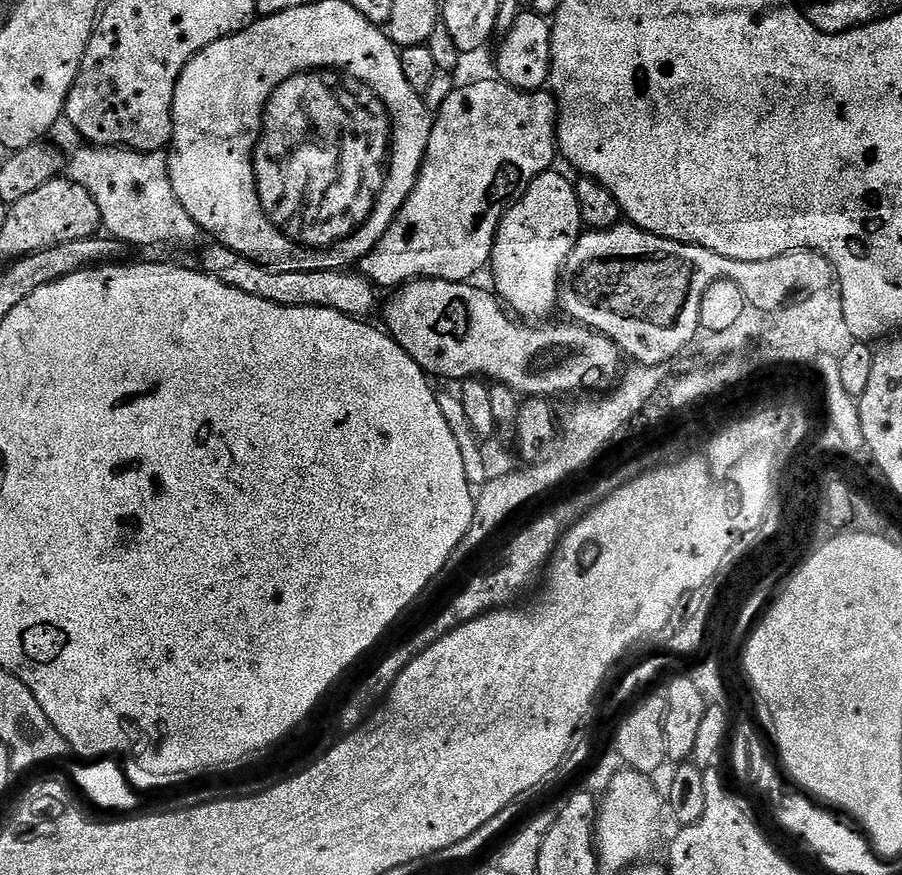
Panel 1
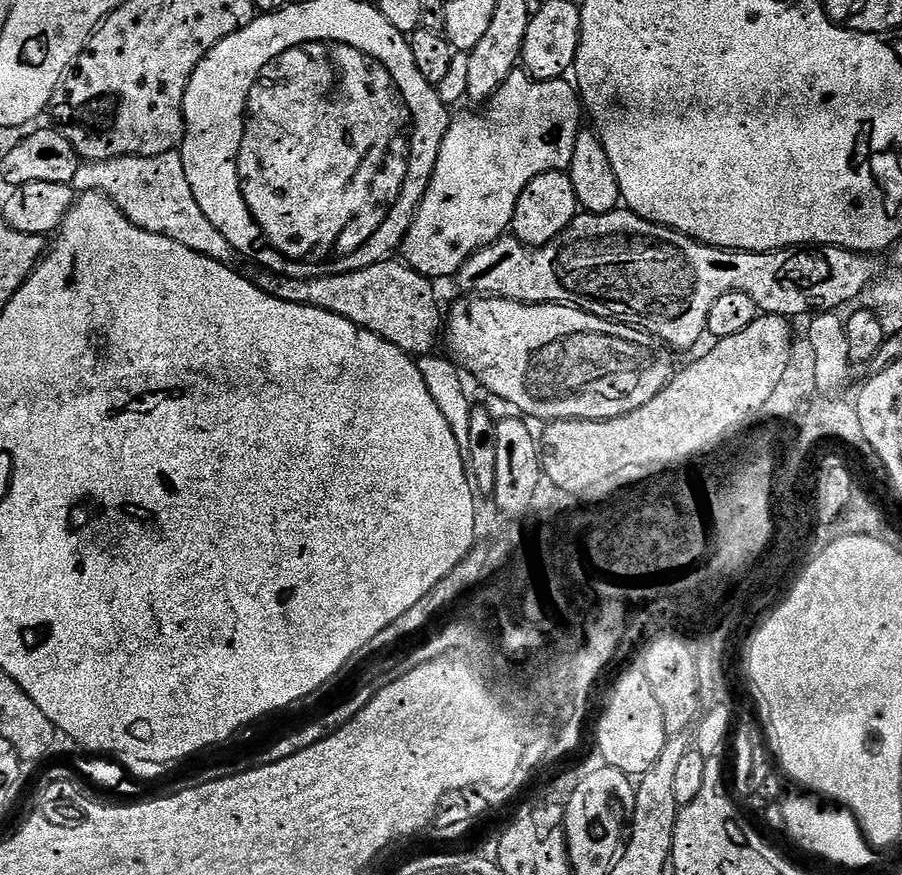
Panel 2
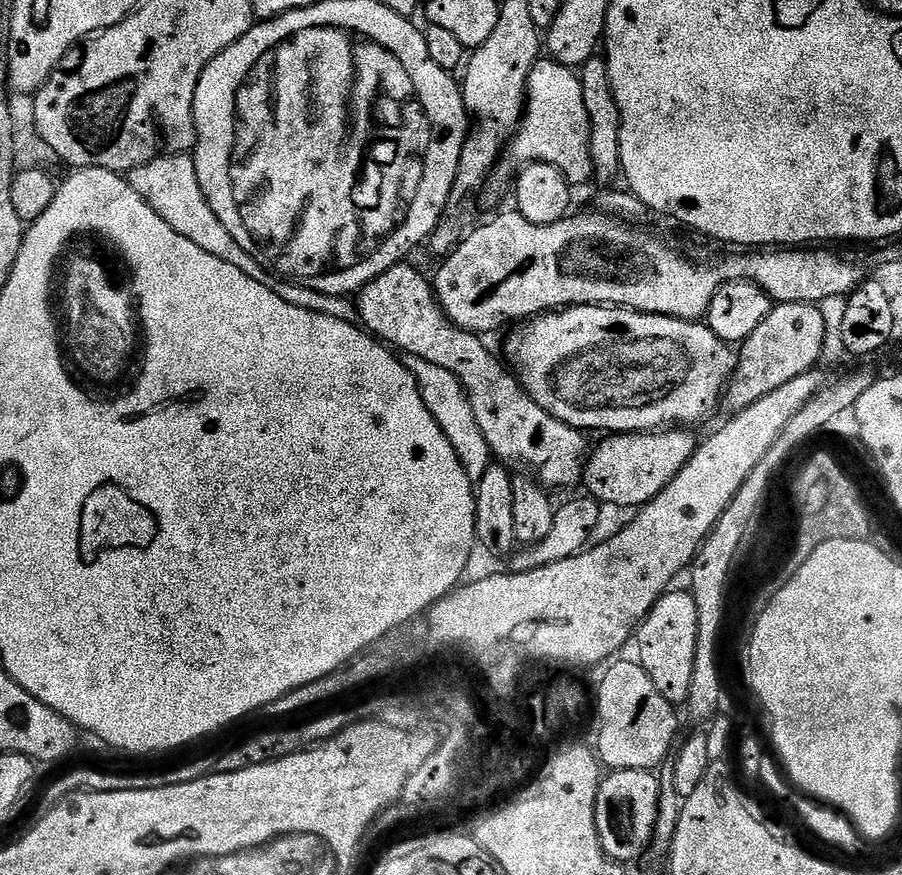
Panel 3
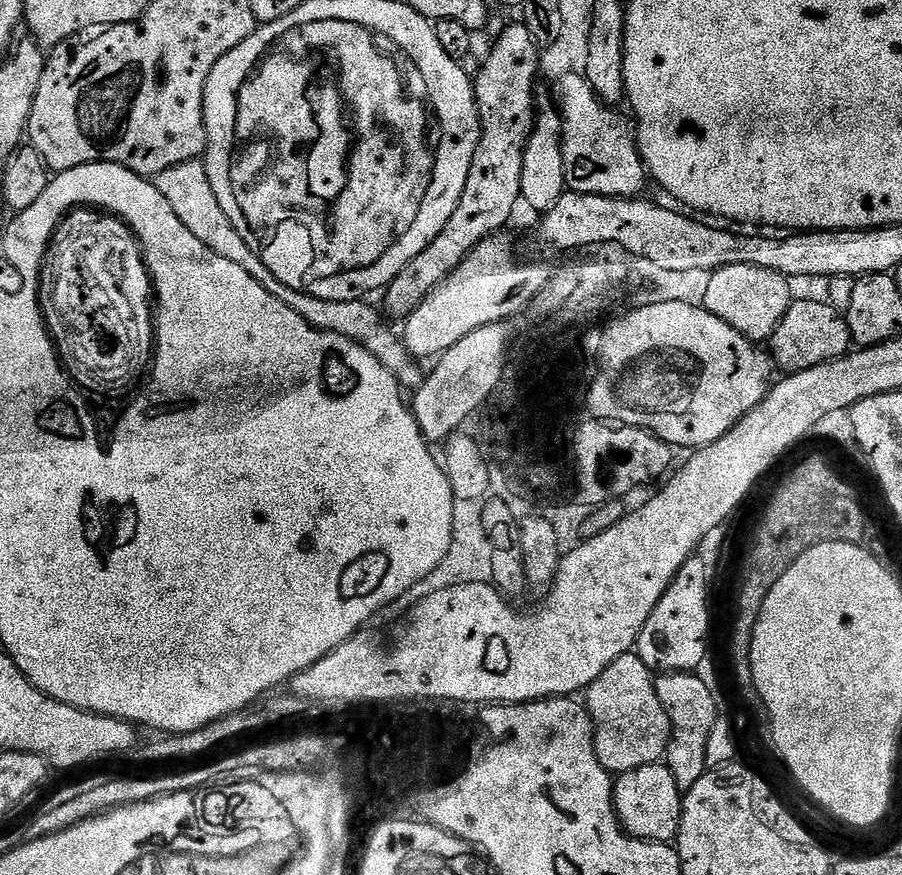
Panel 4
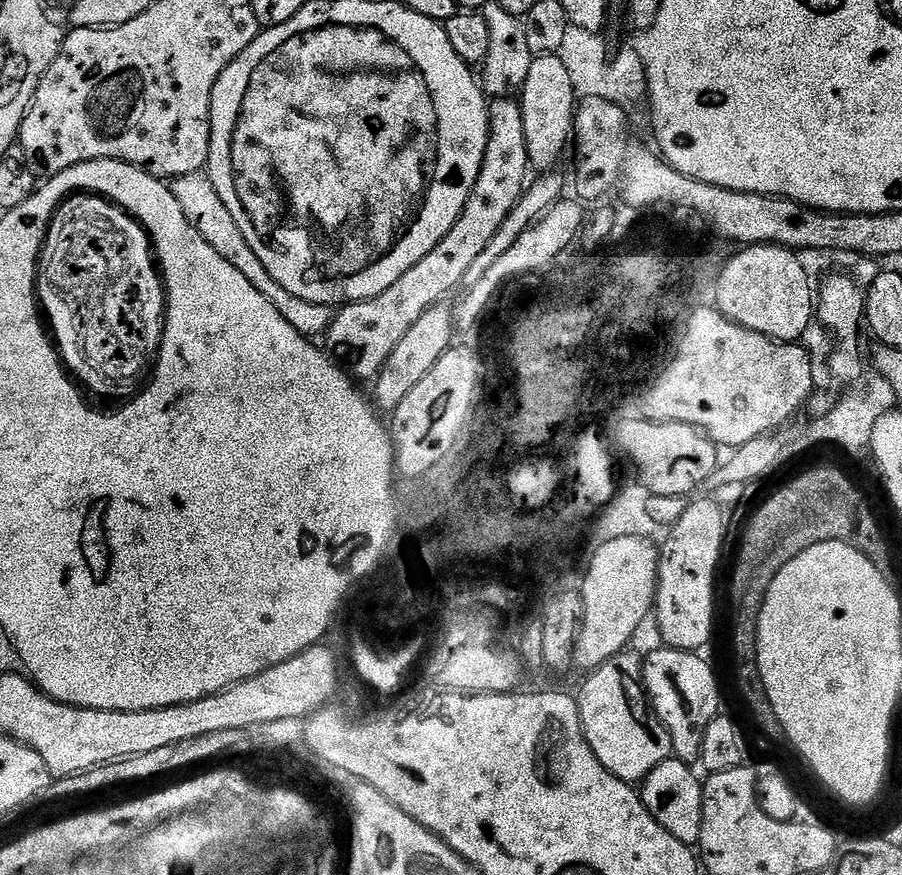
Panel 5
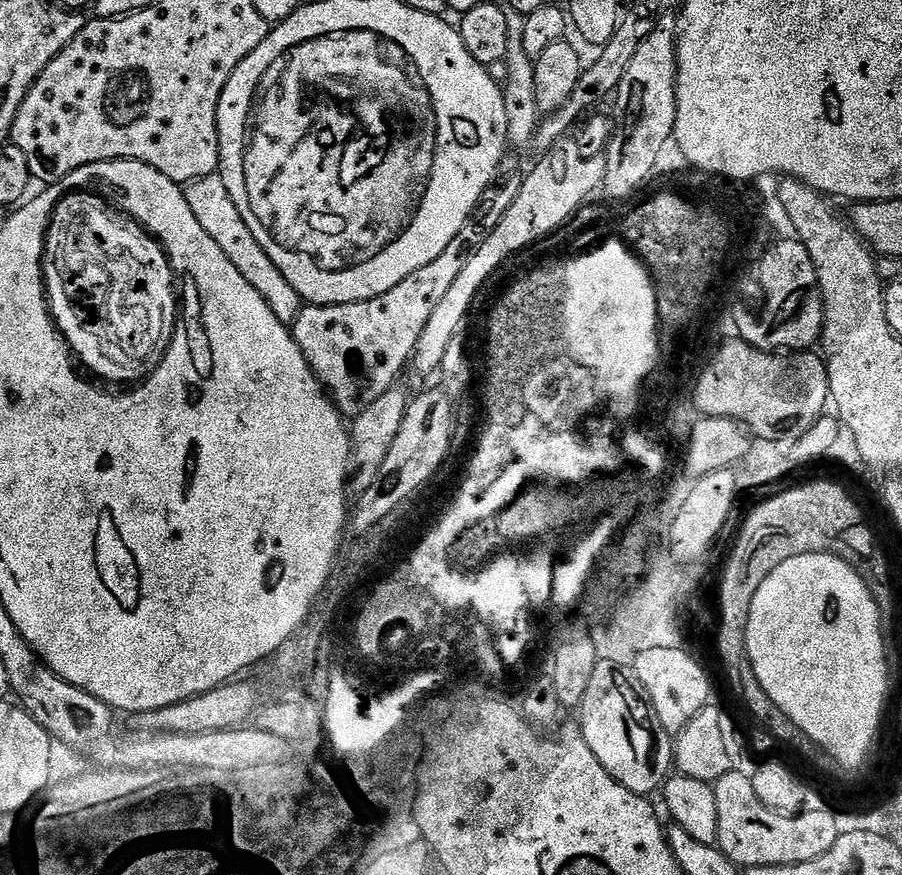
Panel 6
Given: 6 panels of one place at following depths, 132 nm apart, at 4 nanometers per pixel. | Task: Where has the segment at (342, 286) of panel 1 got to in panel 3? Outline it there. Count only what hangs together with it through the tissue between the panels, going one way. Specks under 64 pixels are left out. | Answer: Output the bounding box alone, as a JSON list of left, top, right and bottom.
[354,262,590,490]

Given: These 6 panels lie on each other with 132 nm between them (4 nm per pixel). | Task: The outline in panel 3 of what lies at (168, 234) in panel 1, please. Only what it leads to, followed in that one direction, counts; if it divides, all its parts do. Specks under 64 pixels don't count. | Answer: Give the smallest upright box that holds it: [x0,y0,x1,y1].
[126,155,357,322]

